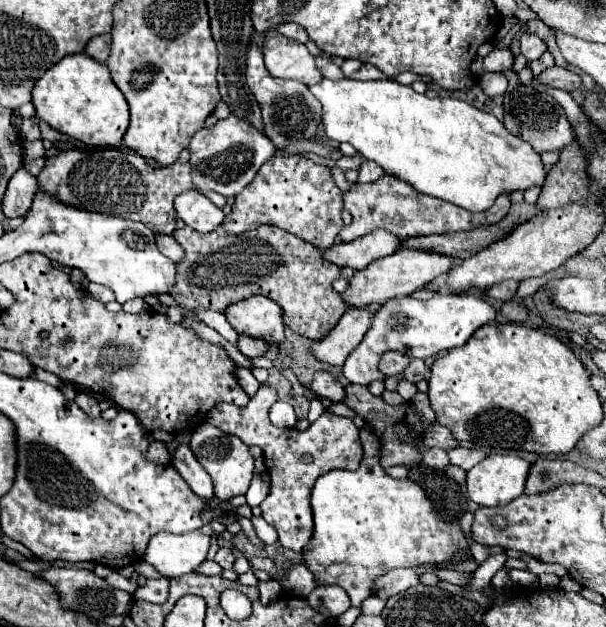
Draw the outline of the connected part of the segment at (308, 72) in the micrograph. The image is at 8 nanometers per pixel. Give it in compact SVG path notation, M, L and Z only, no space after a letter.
M268 30L264 36L264 64L272 76L300 80L308 86L324 78L308 48L276 30Z

